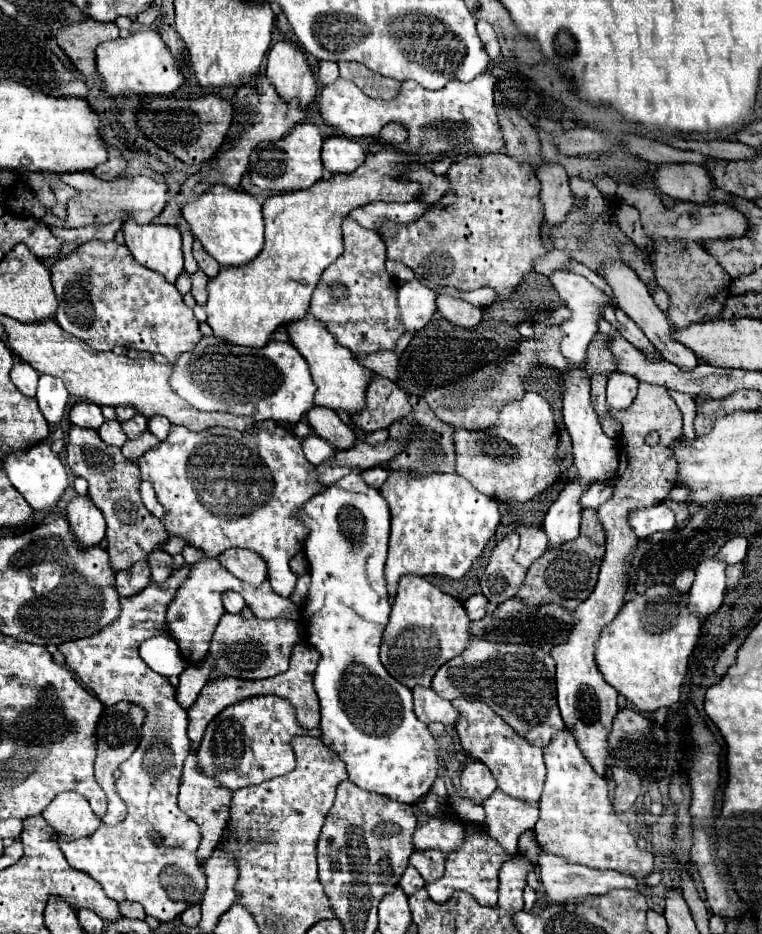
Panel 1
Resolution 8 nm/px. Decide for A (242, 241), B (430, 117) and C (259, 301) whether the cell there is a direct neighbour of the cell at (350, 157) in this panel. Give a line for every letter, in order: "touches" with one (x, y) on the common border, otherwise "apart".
A: apart
B: touches (343, 135)
C: touches (355, 169)

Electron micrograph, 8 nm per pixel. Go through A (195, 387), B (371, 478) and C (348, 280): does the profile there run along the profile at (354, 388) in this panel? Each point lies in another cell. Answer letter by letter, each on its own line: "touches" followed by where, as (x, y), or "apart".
A: touches (308, 369)
B: apart
C: touches (330, 333)

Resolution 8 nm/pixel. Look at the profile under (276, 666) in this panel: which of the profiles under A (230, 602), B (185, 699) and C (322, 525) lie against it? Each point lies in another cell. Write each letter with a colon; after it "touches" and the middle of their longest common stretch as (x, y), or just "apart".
A: touches (232, 613)
B: touches (211, 667)
C: touches (302, 629)

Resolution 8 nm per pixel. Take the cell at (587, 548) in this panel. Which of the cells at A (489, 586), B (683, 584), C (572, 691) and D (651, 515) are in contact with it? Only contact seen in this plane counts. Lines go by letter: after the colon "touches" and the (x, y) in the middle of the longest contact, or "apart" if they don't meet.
A: touches (522, 583)
B: apart
C: touches (601, 559)
D: apart

